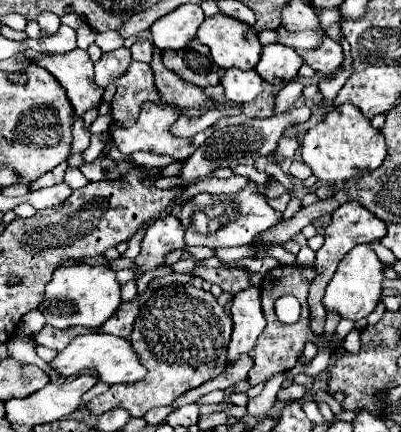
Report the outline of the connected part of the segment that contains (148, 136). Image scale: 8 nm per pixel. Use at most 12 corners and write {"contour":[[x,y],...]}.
{"contour":[[145,103],[135,125],[115,129],[121,153],[151,151],[187,161],[213,133],[171,133],[173,105]]}

